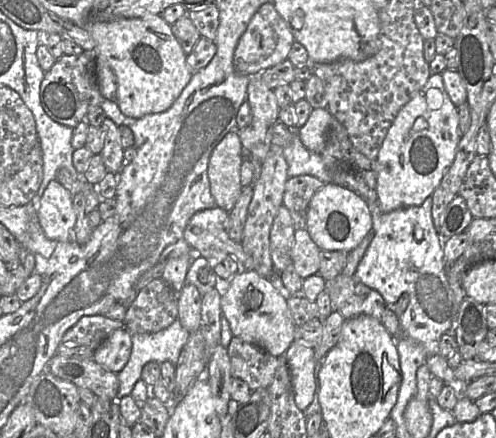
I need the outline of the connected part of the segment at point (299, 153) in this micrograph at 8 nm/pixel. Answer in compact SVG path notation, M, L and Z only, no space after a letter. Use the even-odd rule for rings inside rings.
M289 127L293 133L291 144L283 148L283 154L288 164L288 177L311 175L324 183L333 183L321 154L308 150L300 140L297 127Z

